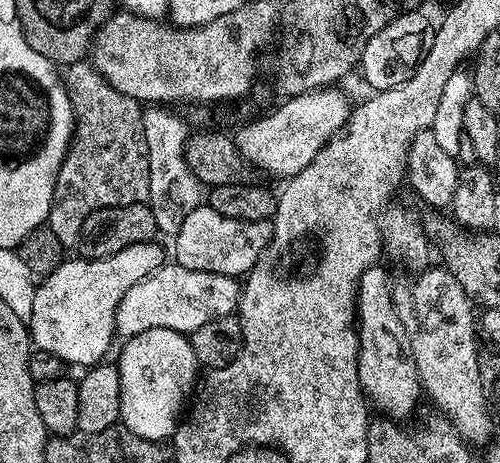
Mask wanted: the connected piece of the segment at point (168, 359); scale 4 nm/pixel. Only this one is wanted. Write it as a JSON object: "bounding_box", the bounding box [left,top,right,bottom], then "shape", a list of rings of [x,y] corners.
{"bounding_box":[118,328,201,440],"shape":[[[152,328],[127,339],[123,345],[124,351],[118,359],[122,380],[120,422],[146,440],[171,439],[182,421],[186,403],[198,386],[196,370],[201,369],[201,364],[194,356],[191,337],[170,328]]]}

